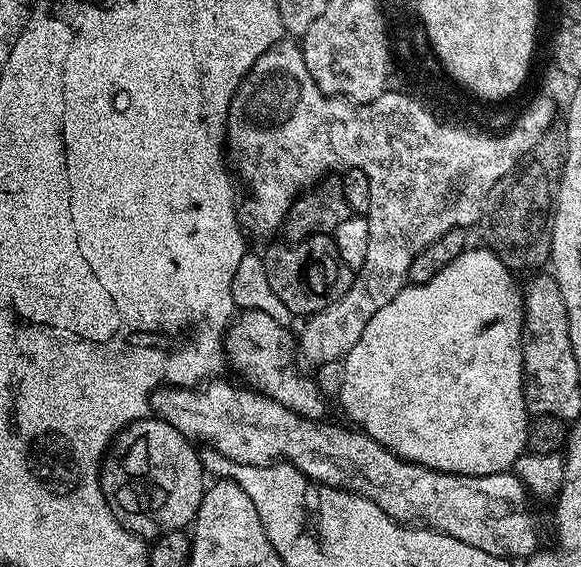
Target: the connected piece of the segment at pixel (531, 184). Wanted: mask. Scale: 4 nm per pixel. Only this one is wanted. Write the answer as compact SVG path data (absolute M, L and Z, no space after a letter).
M550 130L546 136L533 147L527 159L516 172L504 176L491 190L481 213L479 229L485 235L484 247L494 252L511 270L517 268L537 268L548 261L553 254L553 209L557 193L561 186L561 169L565 167L565 133L561 130Z

